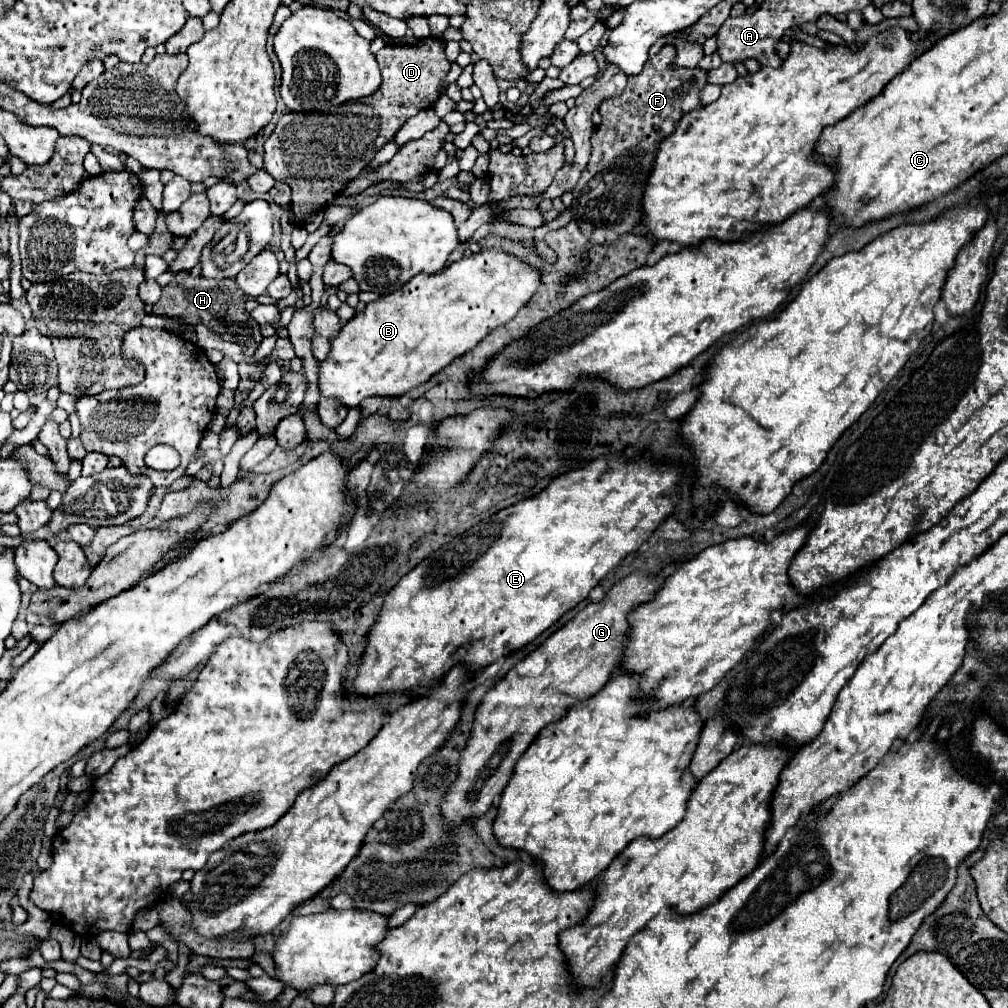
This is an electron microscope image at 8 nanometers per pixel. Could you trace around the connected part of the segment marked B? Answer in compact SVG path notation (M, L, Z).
M496 250L464 256L438 274L414 276L400 290L366 304L366 310L356 314L338 336L332 338L330 354L320 362L318 390L324 398L336 398L346 408L360 408L362 400L370 396L402 396L424 384L454 358L472 350L492 328L512 320L512 316L528 304L536 286L540 286L540 274L532 266Z

